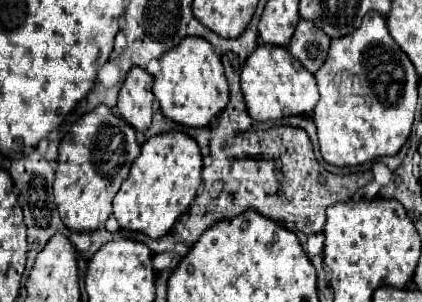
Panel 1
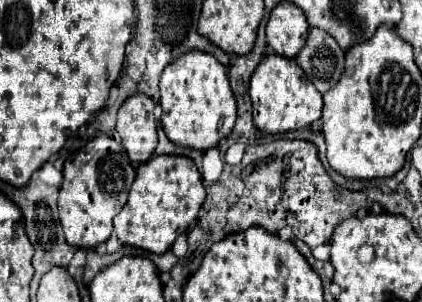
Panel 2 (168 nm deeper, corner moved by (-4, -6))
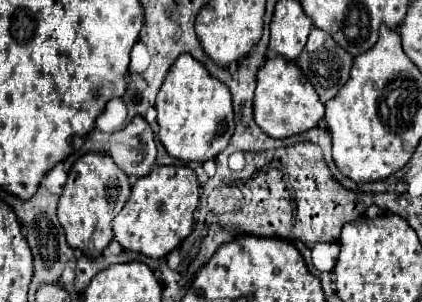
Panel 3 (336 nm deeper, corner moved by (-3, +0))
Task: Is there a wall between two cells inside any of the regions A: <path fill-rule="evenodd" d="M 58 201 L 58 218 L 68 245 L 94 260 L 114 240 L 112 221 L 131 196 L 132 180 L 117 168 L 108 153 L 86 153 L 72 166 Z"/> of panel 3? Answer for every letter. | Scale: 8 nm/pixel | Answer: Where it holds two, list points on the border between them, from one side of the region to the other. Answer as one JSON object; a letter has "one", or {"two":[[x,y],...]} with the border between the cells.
{"A":"one"}

